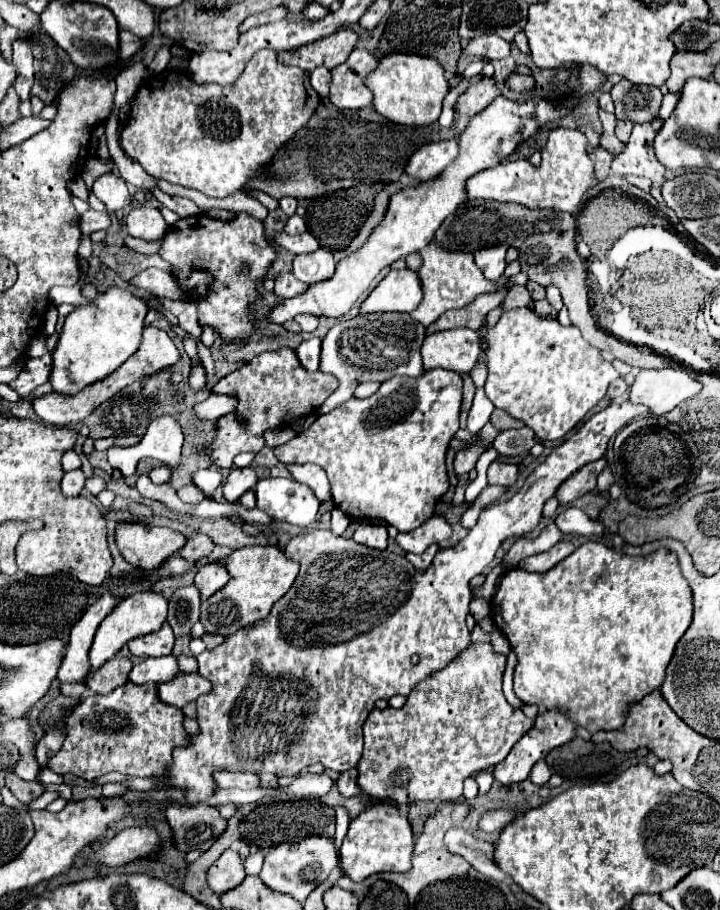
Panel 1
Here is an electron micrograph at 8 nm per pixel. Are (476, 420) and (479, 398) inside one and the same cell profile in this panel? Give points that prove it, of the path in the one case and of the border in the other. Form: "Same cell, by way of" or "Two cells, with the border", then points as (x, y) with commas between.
Same cell, by way of (479, 409)

